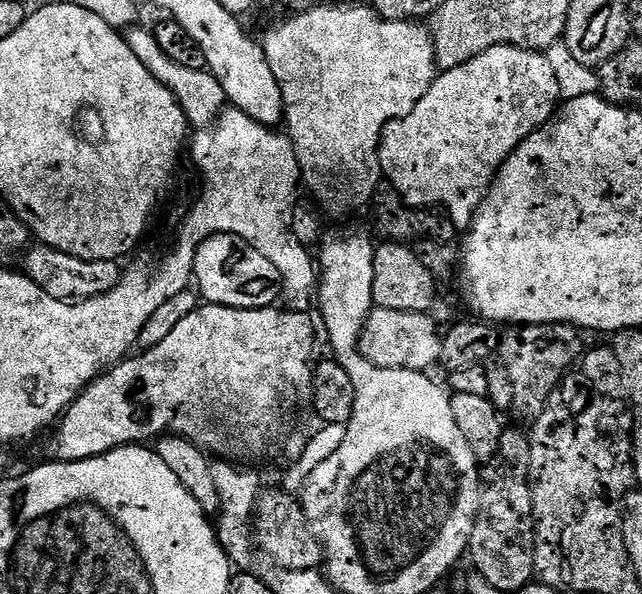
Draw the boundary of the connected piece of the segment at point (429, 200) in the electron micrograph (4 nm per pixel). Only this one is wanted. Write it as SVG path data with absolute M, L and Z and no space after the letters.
M509 44L494 46L490 50L478 54L478 58L470 58L470 62L441 71L437 75L436 81L430 86L430 90L426 90L422 102L418 102L418 106L414 106L414 110L410 110L410 114L392 120L385 126L384 132L380 136L380 170L383 179L392 184L394 190L398 190L400 197L410 207L428 208L435 206L437 209L443 210L448 219L455 222L457 229L467 230L472 227L472 221L476 219L476 212L480 209L480 204L487 196L489 188L492 187L492 179L498 174L498 170L504 165L506 158L527 136L534 134L546 121L556 115L561 100L558 78L554 76L554 69L550 66L548 57L544 52L531 52L525 48L515 48Z

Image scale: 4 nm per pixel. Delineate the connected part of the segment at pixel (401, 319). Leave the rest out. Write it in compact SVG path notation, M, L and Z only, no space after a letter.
M373 307L364 321L358 347L378 368L401 368L427 373L432 370L428 368L440 364L440 355L444 349L442 328L432 318L426 312L399 312Z

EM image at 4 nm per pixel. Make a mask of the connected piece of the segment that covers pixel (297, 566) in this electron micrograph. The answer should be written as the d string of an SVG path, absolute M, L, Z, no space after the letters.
M276 486L269 490L261 491L260 499L256 501L256 515L254 517L254 540L259 551L275 567L286 570L319 569L324 562L324 550L320 547L320 539L314 534L312 523L306 518L303 503L293 493L285 492L283 487Z

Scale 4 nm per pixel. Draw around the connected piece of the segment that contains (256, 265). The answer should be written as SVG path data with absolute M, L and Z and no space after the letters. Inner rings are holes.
M218 234L202 242L194 258L192 275L199 295L209 304L227 308L270 308L282 296L280 275L274 262L262 258L250 242L234 234Z

